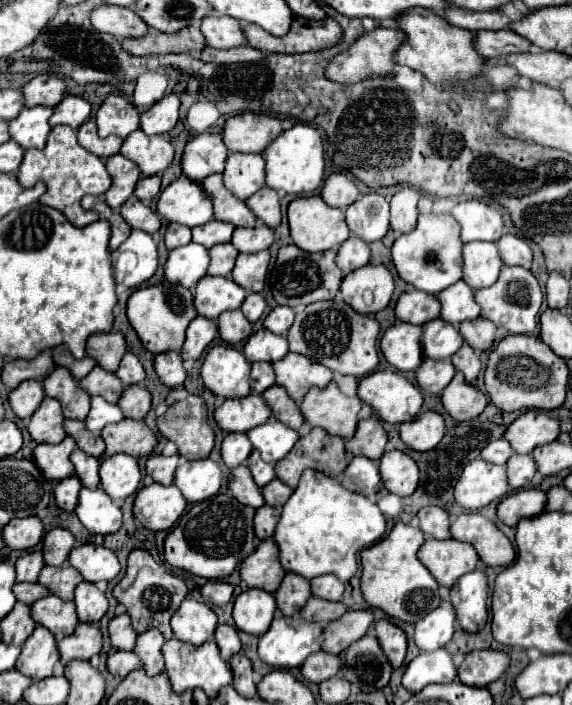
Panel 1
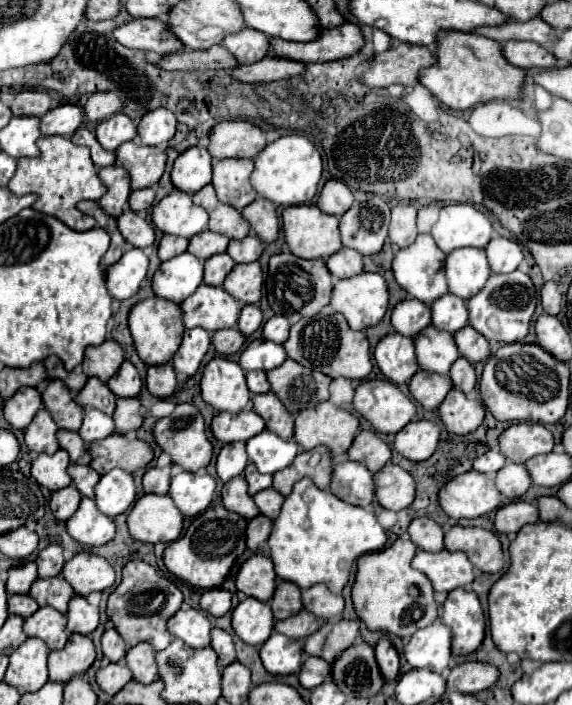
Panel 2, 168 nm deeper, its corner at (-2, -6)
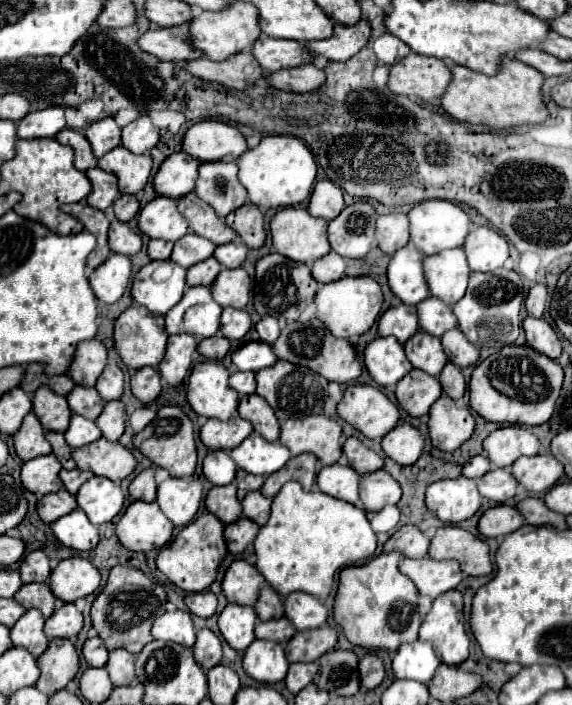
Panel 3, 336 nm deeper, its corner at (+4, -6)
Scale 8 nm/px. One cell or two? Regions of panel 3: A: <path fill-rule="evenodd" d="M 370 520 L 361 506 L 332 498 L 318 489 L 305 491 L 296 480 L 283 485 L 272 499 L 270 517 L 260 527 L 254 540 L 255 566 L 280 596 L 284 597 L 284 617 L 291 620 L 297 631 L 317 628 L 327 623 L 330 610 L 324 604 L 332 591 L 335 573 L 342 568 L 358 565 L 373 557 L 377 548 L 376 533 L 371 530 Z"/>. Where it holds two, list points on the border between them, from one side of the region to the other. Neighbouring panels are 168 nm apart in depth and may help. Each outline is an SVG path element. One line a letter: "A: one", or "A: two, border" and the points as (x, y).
A: two, border (284, 597), (288, 593), (300, 590), (311, 593), (323, 601)

